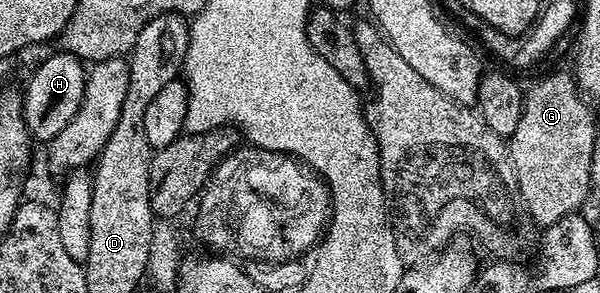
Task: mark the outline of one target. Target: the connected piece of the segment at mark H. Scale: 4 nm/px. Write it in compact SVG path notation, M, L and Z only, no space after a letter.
M63 52L50 55L45 63L33 71L26 82L28 87L23 87L22 97L28 133L37 143L51 143L52 139L58 136L58 132L66 128L66 124L76 121L76 113L82 104L85 81L85 63L76 56Z

